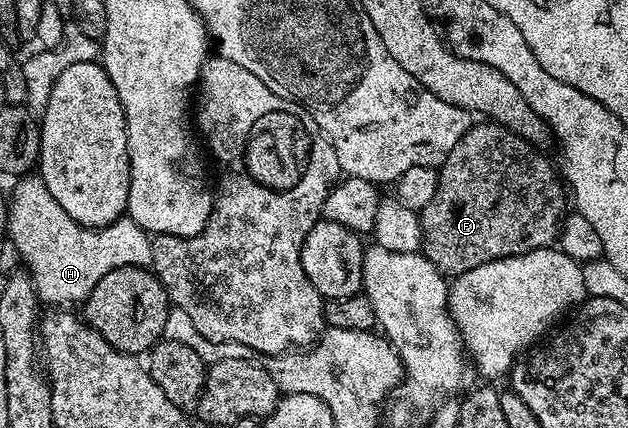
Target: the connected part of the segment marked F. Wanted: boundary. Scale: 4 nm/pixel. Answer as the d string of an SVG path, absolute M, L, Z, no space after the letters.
M478 121L456 141L456 149L438 168L436 197L424 205L422 221L422 249L436 269L447 277L457 277L484 265L488 261L509 255L523 255L532 249L555 246L559 230L568 208L568 191L559 172L541 155L539 148L501 123Z

